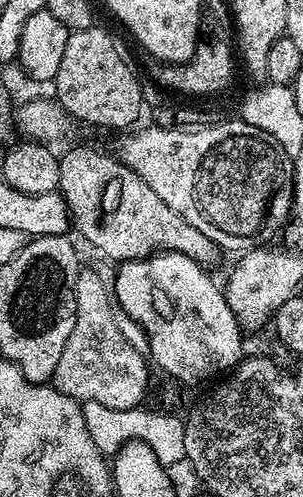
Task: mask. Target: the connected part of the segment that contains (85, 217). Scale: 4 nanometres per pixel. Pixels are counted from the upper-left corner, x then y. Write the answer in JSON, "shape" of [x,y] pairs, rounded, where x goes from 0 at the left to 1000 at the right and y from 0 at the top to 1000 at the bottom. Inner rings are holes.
{"shape":[[[228,302],[198,312],[195,380],[228,412],[244,459],[389,529],[554,507],[686,531],[716,511],[713,491],[637,443],[551,410],[485,362],[373,318],[330,318],[307,302]]]}

